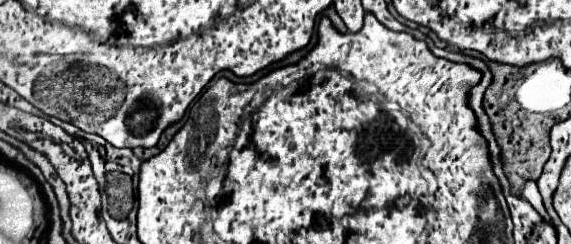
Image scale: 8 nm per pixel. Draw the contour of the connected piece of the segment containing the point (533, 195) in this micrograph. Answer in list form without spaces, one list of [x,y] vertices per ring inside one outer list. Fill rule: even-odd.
[[[527,181],[524,185],[524,198],[531,203],[531,205],[536,209],[536,211],[547,221],[551,226],[554,224],[549,217],[543,203],[542,196],[538,190],[537,184],[534,181]]]

